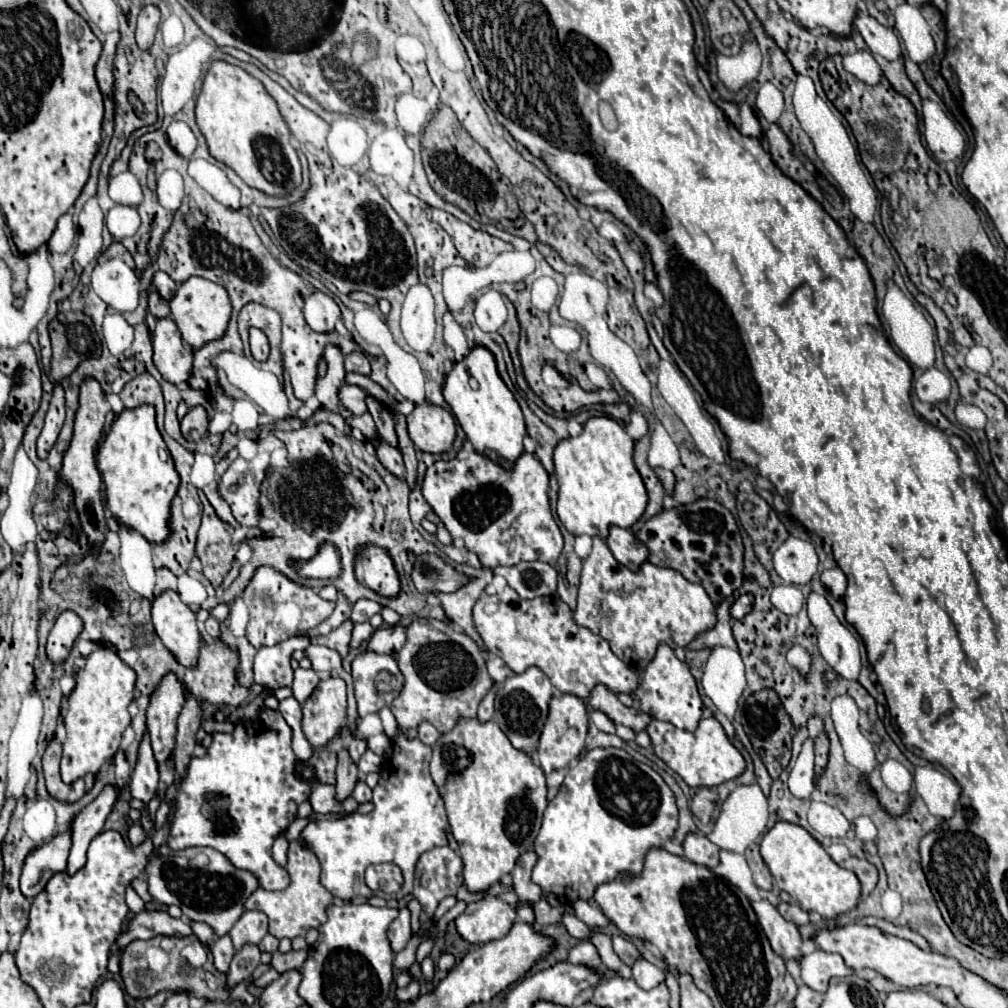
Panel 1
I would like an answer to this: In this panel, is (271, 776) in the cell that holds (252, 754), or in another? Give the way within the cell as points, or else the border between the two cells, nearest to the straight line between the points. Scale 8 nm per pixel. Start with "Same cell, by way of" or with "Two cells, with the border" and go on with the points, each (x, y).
Same cell, by way of (269, 772)

